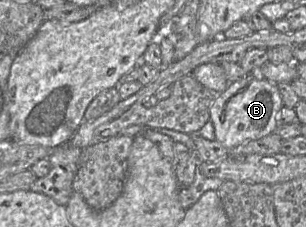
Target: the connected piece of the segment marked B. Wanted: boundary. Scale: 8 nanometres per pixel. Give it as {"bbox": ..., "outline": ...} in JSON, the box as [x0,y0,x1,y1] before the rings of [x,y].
{"bbox":[210,75,283,150],"outline":[[[249,75],[240,81],[229,83],[227,89],[215,95],[210,108],[210,121],[214,125],[216,140],[229,150],[248,141],[257,140],[278,129],[277,115],[283,102],[277,88],[278,83],[257,79]]]}

